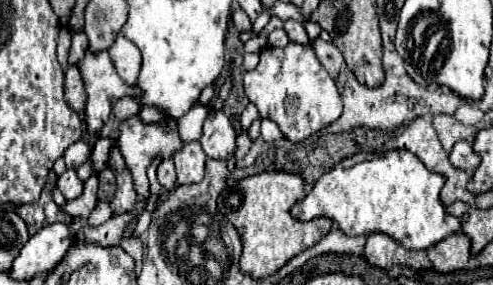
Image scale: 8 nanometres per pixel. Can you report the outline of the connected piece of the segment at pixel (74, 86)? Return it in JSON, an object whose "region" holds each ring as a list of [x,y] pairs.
{"region":[[[71,65],[65,71],[65,101],[67,101],[67,105],[73,111],[83,113],[83,105],[87,101],[87,93],[85,93],[83,79],[81,79],[81,73],[79,73],[77,65]]]}

